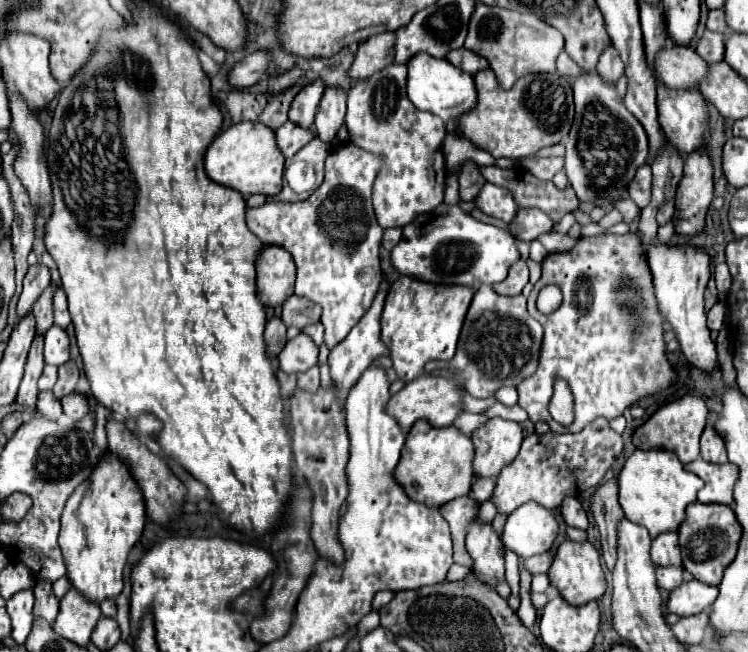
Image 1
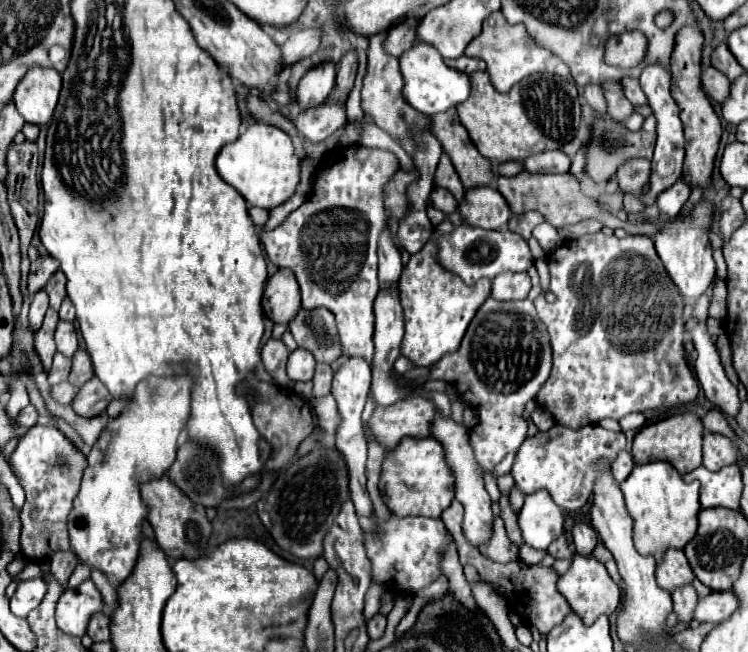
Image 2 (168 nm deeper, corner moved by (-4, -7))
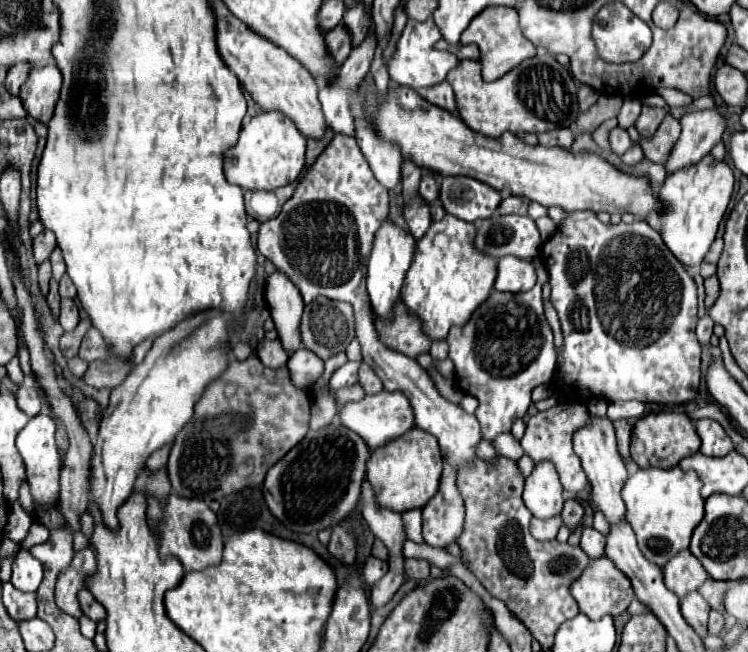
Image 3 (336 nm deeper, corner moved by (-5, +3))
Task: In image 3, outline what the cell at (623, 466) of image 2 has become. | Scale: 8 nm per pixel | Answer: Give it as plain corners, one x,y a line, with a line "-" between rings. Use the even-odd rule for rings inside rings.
618,419
614,421
614,429
618,437
618,453
622,455
622,459
630,459
628,445
630,445
630,435
632,435
632,425
626,419

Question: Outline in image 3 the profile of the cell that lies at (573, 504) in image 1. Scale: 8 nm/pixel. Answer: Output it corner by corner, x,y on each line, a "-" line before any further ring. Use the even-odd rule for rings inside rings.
582,527
582,537
580,537
580,547
586,551
590,559
596,559
604,553
606,537
598,533
594,527

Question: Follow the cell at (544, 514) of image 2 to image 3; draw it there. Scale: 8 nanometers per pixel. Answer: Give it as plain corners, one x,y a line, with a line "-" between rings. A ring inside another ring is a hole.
542,463
542,465
536,465
532,475
526,479
524,503
536,519
546,521
560,515
564,505
562,491
564,489
558,481
558,473
554,465

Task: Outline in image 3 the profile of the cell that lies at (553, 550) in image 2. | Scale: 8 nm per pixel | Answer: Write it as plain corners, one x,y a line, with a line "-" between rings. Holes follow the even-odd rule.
566,499
566,503
564,503
564,509
562,509
562,513
560,513
560,517
562,517
562,523
570,529
570,533
580,525
580,519
582,519
582,515
584,515
584,509
582,509
582,505
576,501
576,499

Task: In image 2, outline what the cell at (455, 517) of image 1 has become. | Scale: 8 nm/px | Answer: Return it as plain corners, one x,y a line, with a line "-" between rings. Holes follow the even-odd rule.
453,501
447,507
447,511
441,515
441,519
443,519
445,527
451,531
451,535
457,541
457,549
459,549
461,563
463,565
467,565
467,563
473,565
477,569
477,573
479,573
481,579
485,579
489,585
497,587
501,591
503,599
507,601
507,607
511,611
515,611
525,625
531,625
541,635
547,635
553,627
557,627
557,625
561,625
565,621
565,615
571,613
571,607
569,607
569,603
557,591
557,579
561,575
557,571
553,571
553,567
543,567
541,563
527,565
521,559
515,559
515,561
509,561
509,563
497,563
497,561
487,559
485,555
481,555
479,549
473,547
465,539
465,533
461,529
461,523
463,523
463,507
457,501

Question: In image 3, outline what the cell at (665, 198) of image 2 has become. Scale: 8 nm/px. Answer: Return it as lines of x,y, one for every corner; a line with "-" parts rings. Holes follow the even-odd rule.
714,109
688,113
680,119
680,125
682,133
666,161
668,175
702,161
702,157
706,157
710,149
720,143
724,133
724,119

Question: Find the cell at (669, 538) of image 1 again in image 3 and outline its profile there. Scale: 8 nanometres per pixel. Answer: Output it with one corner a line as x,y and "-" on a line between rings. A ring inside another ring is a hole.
688,549
674,555
662,567
662,571
664,571
666,587
674,591
678,597
684,597
690,591
696,591
708,579
706,569
702,569
702,563

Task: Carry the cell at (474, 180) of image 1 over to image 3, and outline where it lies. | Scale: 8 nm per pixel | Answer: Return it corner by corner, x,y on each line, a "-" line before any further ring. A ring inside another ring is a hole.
446,83
446,85
436,85
436,89
418,89
416,91
422,99
426,99
428,103
440,107
440,109
446,109
450,113
456,115
456,97
452,93
452,87

